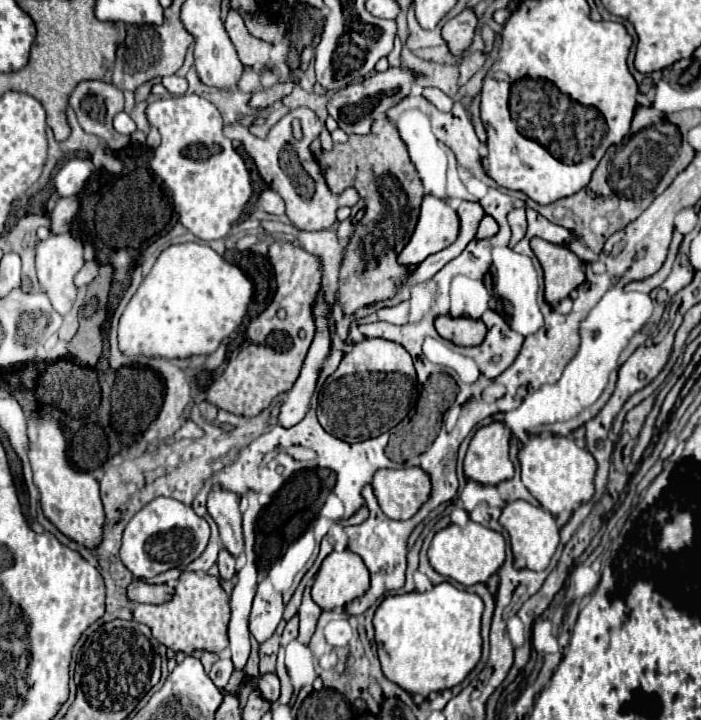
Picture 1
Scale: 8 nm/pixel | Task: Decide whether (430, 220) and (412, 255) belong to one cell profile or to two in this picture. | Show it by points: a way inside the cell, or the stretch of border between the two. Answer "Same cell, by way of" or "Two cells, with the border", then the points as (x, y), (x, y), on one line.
Same cell, by way of (421, 238)

